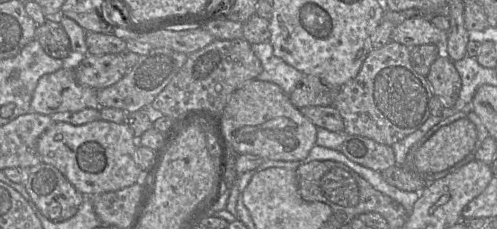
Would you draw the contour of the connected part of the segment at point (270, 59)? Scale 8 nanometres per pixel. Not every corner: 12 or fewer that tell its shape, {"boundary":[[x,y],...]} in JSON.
{"boundary":[[270,42],[251,48],[262,65],[257,80],[289,96],[304,74],[276,57]]}

